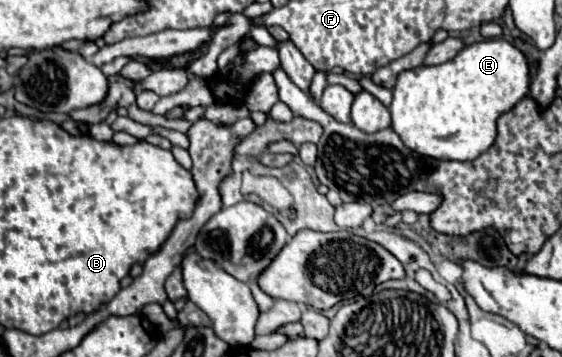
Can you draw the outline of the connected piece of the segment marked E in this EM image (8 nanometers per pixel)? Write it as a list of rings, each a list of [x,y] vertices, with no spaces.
[[[494,38],[464,46],[450,62],[440,66],[418,66],[398,76],[390,104],[392,130],[410,150],[416,150],[422,156],[438,160],[474,160],[494,144],[498,116],[516,106],[528,94],[528,84],[528,62],[524,54],[510,42]]]

